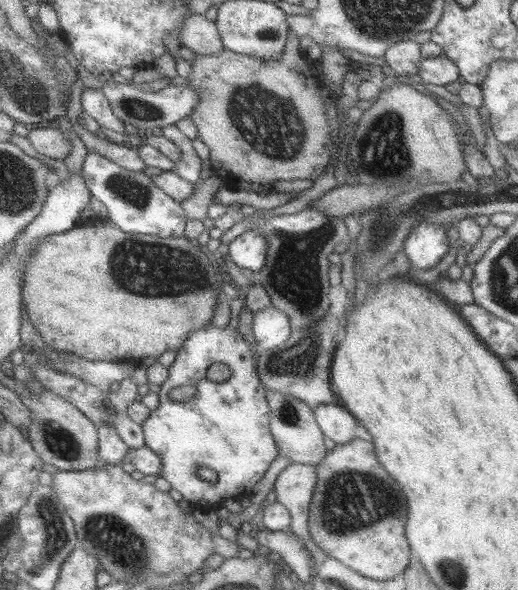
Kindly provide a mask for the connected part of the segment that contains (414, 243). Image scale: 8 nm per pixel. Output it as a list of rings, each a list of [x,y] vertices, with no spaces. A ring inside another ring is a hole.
[[[426,220],[419,221],[404,244],[409,263],[420,269],[435,266],[451,248],[446,230]]]

